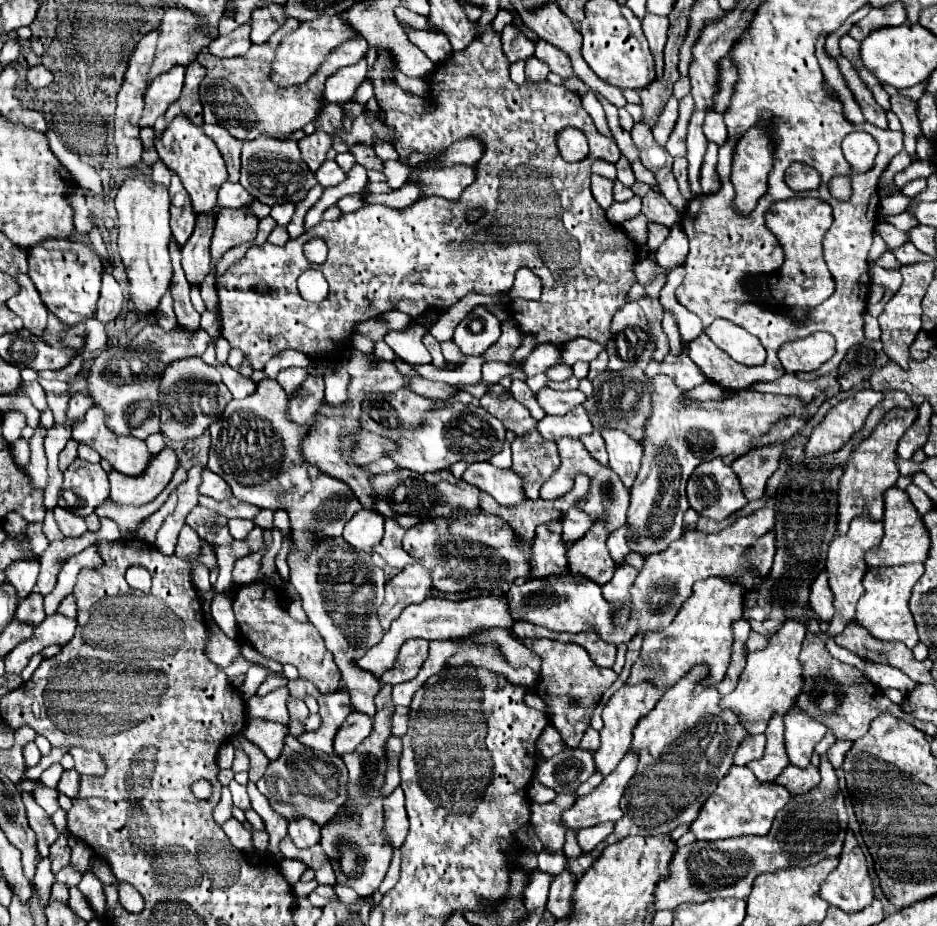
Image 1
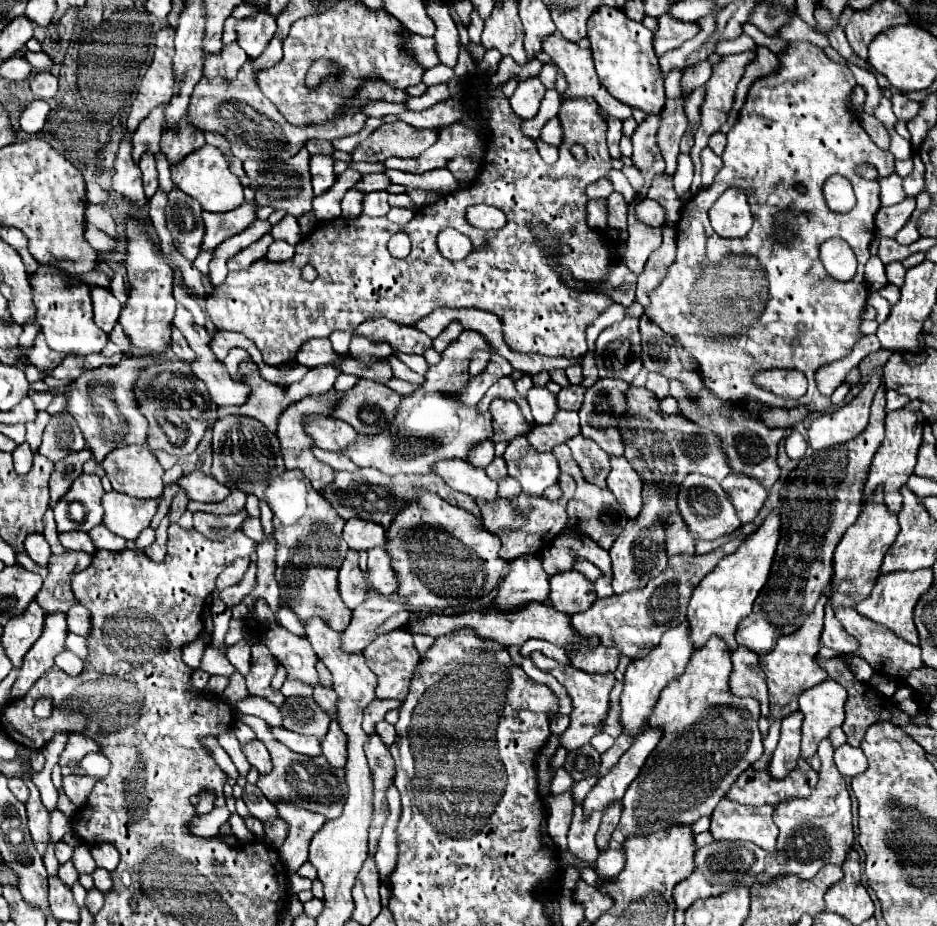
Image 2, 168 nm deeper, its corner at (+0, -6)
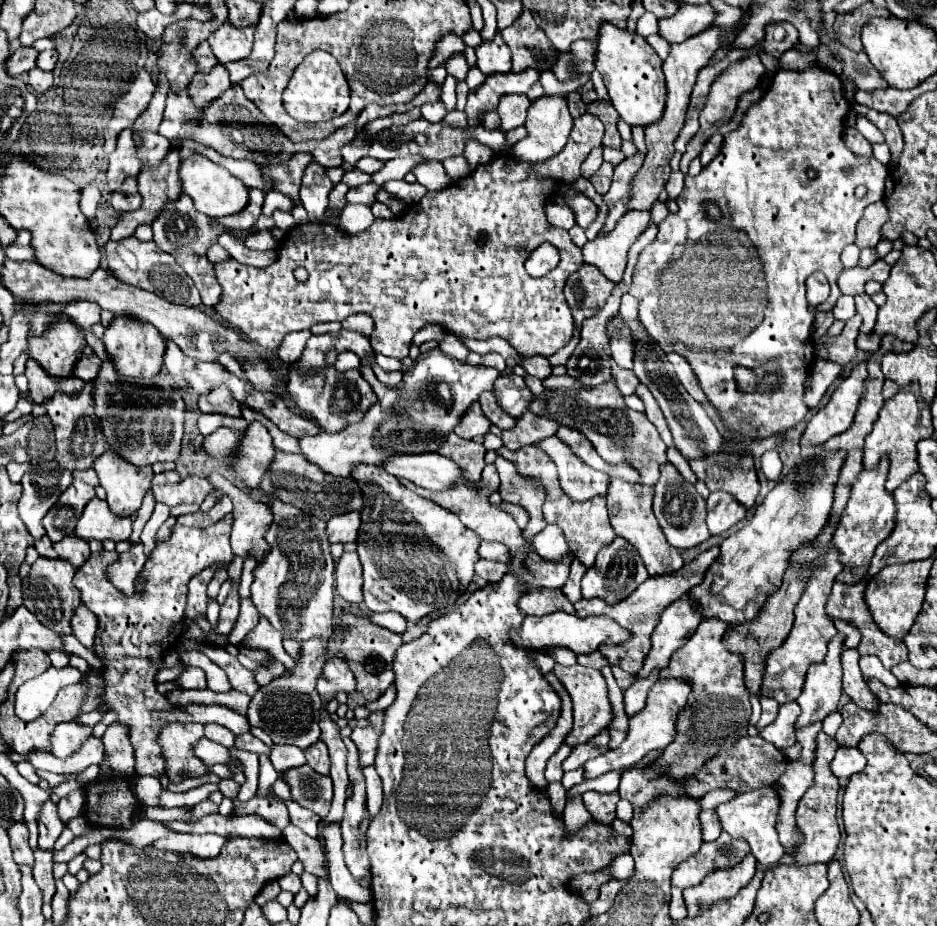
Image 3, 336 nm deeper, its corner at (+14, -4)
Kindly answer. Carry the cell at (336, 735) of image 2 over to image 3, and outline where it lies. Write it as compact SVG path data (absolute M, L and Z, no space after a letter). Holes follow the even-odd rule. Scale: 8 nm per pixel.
M316 742L312 746L308 746L304 750L306 754L306 762L308 766L318 772L318 774L328 774L328 768L330 768L330 760L328 760L328 748L324 748L324 742Z

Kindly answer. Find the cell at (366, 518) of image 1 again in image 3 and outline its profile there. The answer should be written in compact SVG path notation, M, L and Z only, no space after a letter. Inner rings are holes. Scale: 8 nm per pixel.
M348 512L334 516L326 524L326 536L330 542L356 542L358 538L358 528L360 528L360 514L358 512Z

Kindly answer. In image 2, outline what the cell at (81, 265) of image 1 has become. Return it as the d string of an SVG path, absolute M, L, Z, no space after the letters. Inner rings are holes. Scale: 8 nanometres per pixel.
M40 266L32 276L32 292L34 292L34 306L36 306L36 324L42 328L46 342L52 350L60 354L94 354L100 352L106 342L108 334L102 332L92 320L92 306L90 306L90 286L70 286L70 274L62 274L62 270L54 270L54 266Z

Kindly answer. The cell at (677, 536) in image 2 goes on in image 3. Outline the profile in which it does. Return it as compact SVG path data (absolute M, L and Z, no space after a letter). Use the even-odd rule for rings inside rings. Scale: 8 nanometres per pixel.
M612 480L610 490L606 494L610 522L612 522L614 532L620 538L628 540L638 550L650 576L662 576L662 574L676 572L680 566L684 566L684 562L682 562L680 552L666 542L666 538L658 526L658 520L652 512L652 496L654 496L652 486L634 486L634 484L628 484L624 480Z

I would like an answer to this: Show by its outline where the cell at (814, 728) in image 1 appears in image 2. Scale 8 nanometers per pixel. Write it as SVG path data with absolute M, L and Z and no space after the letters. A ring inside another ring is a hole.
M826 680L816 688L806 690L798 704L804 714L802 722L802 746L800 756L808 760L816 754L818 744L844 722L844 702L846 690L834 680Z

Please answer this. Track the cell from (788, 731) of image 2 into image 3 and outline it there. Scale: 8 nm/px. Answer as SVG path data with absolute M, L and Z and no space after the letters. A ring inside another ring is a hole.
M796 702L782 704L776 720L762 728L758 736L772 742L778 750L790 748L792 744L796 744L796 716L800 716L800 706Z

